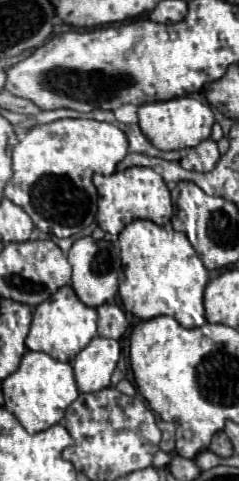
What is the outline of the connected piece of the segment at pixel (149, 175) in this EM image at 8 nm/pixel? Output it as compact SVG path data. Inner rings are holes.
M129 167L125 171L115 171L113 175L95 175L93 183L99 193L99 209L97 223L105 233L117 235L123 231L127 223L133 219L149 219L157 225L167 227L173 215L173 205L169 197L169 189L159 173L151 167Z

